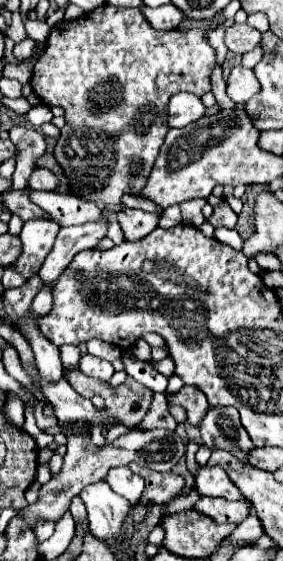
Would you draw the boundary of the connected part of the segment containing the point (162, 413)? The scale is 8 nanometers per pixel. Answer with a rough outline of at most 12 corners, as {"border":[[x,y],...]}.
{"border":[[154,393],[140,429],[176,429],[166,395]]}

